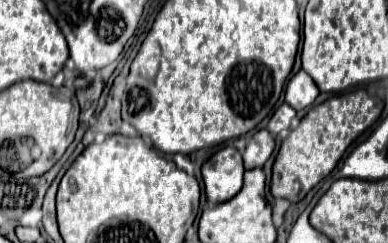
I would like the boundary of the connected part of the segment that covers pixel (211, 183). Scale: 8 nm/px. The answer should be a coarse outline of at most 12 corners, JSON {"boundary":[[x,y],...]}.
{"boundary":[[227,145],[201,167],[207,199],[223,203],[243,187],[241,153]]}

